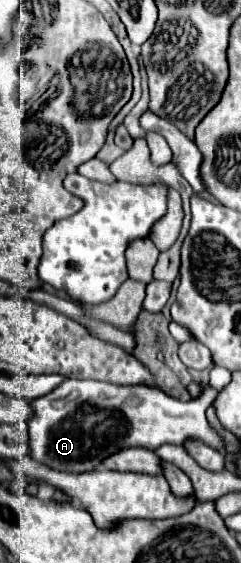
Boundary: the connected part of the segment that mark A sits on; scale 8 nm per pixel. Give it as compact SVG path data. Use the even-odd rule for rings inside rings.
M68 378L56 386L54 392L36 398L30 404L34 408L34 418L28 422L30 456L54 470L80 474L94 470L108 454L128 446L156 450L162 444L182 444L186 438L196 438L224 454L224 442L212 430L204 414L216 394L218 390L206 384L202 396L190 402L180 402L146 384L120 386Z

